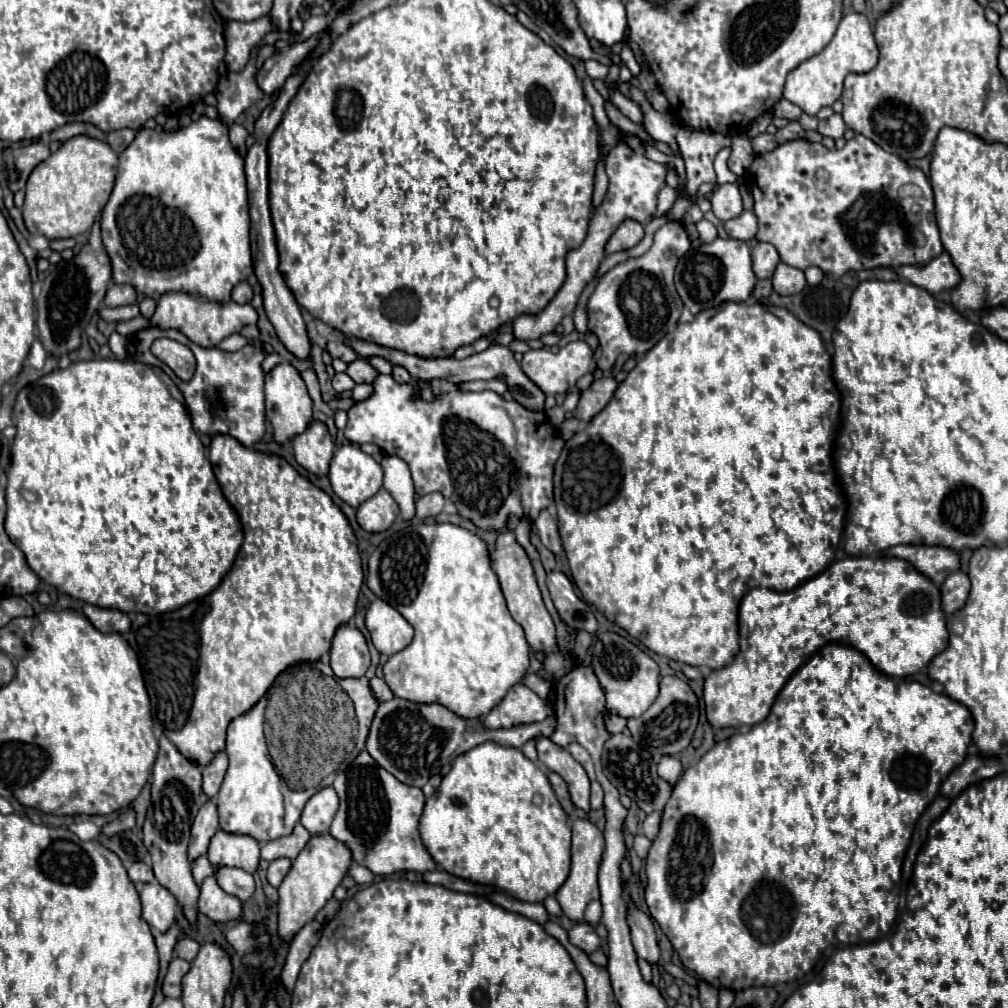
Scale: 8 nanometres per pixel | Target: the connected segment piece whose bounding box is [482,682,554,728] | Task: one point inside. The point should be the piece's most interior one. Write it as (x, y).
(521, 705)

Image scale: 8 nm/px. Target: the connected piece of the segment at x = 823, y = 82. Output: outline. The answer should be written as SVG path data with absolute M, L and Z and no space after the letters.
M856 10L844 14L842 22L830 44L822 48L818 54L810 56L808 60L800 62L786 78L784 98L792 104L800 106L806 114L818 114L820 108L832 106L842 94L842 82L850 72L868 72L878 62L878 48L874 42L872 26L868 18Z

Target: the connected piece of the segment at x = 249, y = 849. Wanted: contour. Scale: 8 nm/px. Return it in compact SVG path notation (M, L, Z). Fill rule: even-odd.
M218 830L210 840L208 860L212 866L232 866L254 872L260 862L260 844L252 836Z

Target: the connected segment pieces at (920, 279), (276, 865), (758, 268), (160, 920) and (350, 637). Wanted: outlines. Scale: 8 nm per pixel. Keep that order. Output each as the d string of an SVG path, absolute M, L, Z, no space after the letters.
M942 252L932 262L928 262L922 270L918 270L916 266L904 266L902 270L896 270L896 274L902 280L908 280L912 284L926 288L928 292L952 290L962 280L958 268L952 264L952 260L946 252Z
M276 858L276 860L270 862L270 866L268 866L268 882L270 882L270 886L278 888L282 884L284 876L290 870L290 864L292 864L290 858Z
M758 242L752 248L752 266L754 266L756 278L772 278L774 268L778 266L778 262L780 262L778 250L772 244Z
M156 880L148 884L140 884L140 900L142 900L142 918L160 932L166 932L174 922L176 898Z
M350 622L340 624L330 648L330 664L336 676L364 676L370 666L370 652L364 634Z

